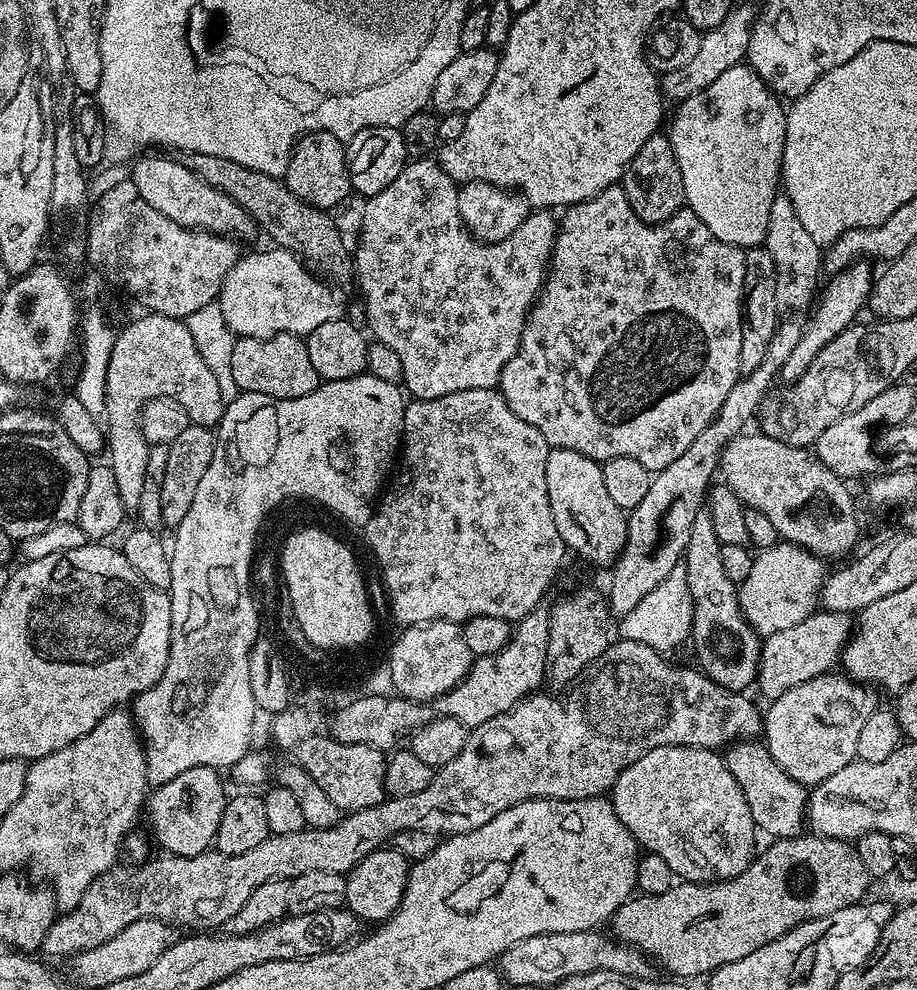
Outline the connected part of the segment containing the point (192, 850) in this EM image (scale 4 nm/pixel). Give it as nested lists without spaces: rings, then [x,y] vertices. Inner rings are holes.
[[[203,764],[194,766],[194,770],[182,770],[178,778],[170,782],[157,784],[146,797],[146,820],[152,827],[151,839],[161,844],[165,853],[173,856],[197,856],[213,847],[218,834],[218,822],[222,822],[222,810],[230,799],[224,793],[221,773],[217,769]]]

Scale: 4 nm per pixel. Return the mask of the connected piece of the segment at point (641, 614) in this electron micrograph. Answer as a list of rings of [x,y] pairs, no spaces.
[[[680,563],[670,570],[670,574],[666,574],[666,578],[662,578],[662,582],[658,582],[658,586],[654,586],[654,590],[646,594],[646,598],[642,598],[642,602],[638,602],[638,606],[634,606],[634,610],[619,617],[619,635],[626,640],[642,642],[642,646],[650,646],[655,652],[672,654],[679,644],[689,643],[693,618],[690,582],[686,582],[686,566]]]

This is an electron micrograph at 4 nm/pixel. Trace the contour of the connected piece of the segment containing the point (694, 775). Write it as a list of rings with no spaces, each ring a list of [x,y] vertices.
[[[658,746],[654,750],[642,754],[642,758],[638,758],[638,762],[634,762],[634,766],[626,766],[626,770],[622,770],[622,774],[618,774],[614,786],[610,789],[610,799],[622,826],[626,826],[626,830],[630,830],[637,845],[641,849],[658,854],[669,866],[673,877],[684,882],[719,882],[731,880],[733,876],[747,870],[750,863],[750,856],[747,856],[747,836],[754,832],[750,806],[746,806],[746,798],[742,798],[742,790],[738,790],[738,782],[734,782],[734,774],[730,774],[730,770],[724,765],[723,755],[719,751],[710,748],[691,748],[690,746]]]

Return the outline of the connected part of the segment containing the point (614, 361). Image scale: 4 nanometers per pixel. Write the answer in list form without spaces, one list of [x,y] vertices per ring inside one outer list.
[[[613,186],[602,190],[602,194],[590,198],[586,202],[578,202],[570,208],[563,209],[562,215],[558,220],[556,241],[552,247],[550,275],[546,280],[547,287],[542,292],[542,304],[544,300],[545,308],[544,340],[525,338],[520,341],[520,348],[517,350],[516,356],[510,358],[510,362],[506,362],[506,366],[500,375],[498,385],[500,395],[504,397],[504,401],[508,403],[510,410],[514,410],[514,414],[518,414],[518,418],[522,418],[522,422],[530,422],[530,426],[534,426],[534,430],[538,430],[538,434],[542,434],[542,438],[546,438],[546,442],[552,448],[574,450],[578,454],[586,454],[597,462],[603,462],[610,458],[634,458],[637,462],[642,462],[642,466],[646,466],[646,470],[650,470],[654,474],[661,472],[666,466],[670,466],[670,462],[674,462],[674,458],[678,458],[689,448],[690,442],[694,442],[694,438],[698,438],[698,434],[702,434],[702,430],[706,430],[709,422],[716,418],[722,402],[726,402],[726,394],[730,394],[730,390],[741,377],[740,367],[738,366],[738,354],[742,347],[742,322],[744,321],[742,315],[742,301],[744,299],[743,269],[744,252],[734,244],[727,244],[718,238],[714,238],[714,234],[710,234],[710,230],[706,230],[706,222],[702,222],[702,218],[698,218],[698,214],[694,214],[692,209],[687,206],[681,208],[679,212],[675,212],[664,224],[647,224],[642,222],[642,218],[638,218],[638,214],[634,214],[634,210],[630,210],[630,202],[626,198],[623,187]]]

